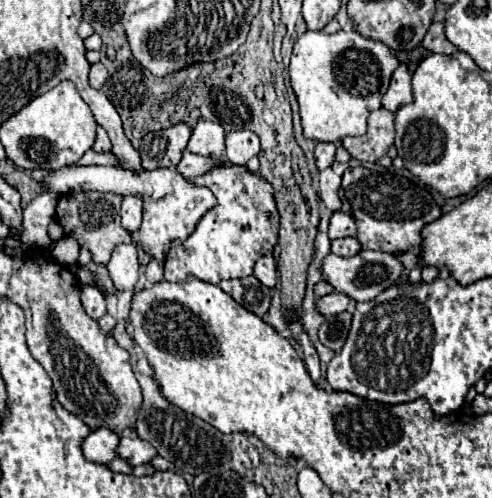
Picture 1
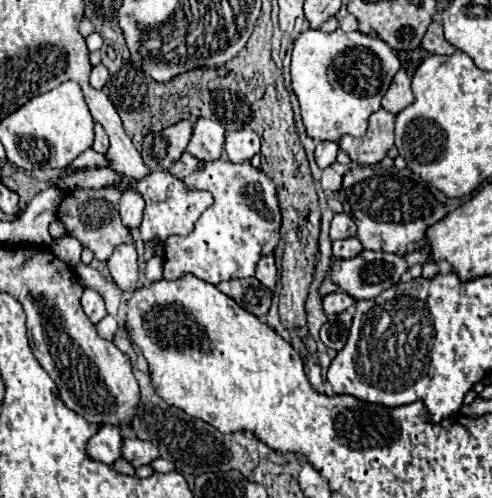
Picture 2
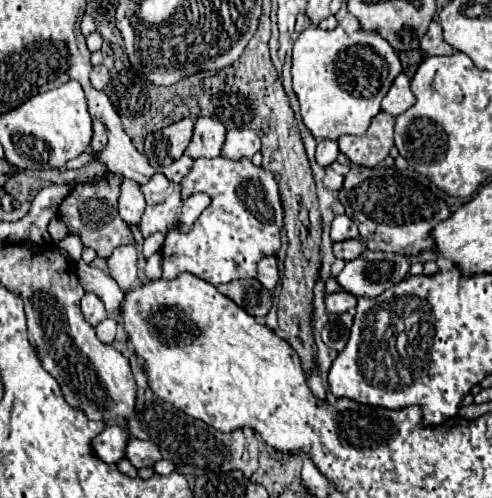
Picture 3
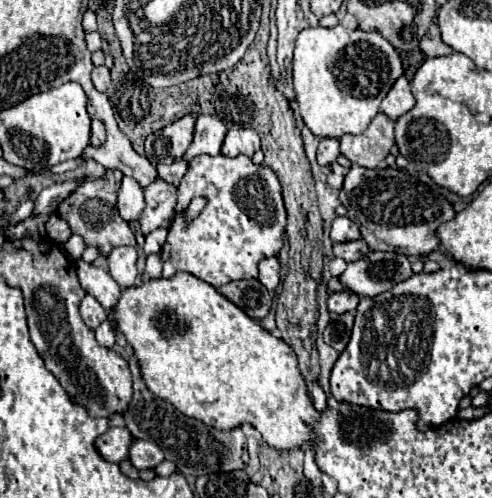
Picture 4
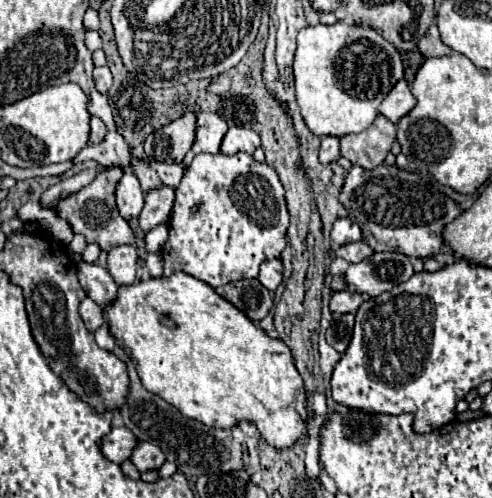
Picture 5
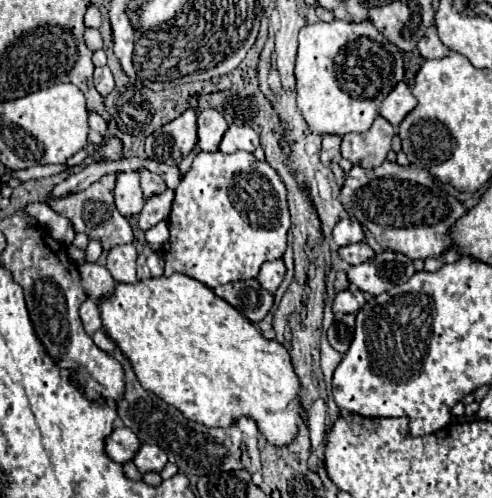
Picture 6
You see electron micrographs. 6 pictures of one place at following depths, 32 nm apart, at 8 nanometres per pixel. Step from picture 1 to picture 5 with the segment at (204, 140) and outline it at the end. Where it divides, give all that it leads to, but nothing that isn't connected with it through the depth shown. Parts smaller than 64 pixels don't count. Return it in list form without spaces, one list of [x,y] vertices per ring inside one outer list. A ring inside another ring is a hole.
[[[200,112],[198,124],[196,124],[196,144],[192,146],[188,156],[184,156],[182,168],[186,170],[192,162],[192,158],[200,152],[210,152],[210,154],[218,152],[226,130],[228,130],[228,126],[226,126],[224,118],[220,118],[216,112]]]

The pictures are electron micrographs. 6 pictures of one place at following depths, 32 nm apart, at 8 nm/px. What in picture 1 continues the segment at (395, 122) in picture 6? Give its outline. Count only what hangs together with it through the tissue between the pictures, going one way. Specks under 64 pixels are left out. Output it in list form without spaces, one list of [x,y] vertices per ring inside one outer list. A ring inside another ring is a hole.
[[[400,64],[400,68],[392,76],[388,92],[382,98],[382,106],[390,112],[396,112],[398,108],[402,108],[404,104],[410,104],[412,100],[414,96],[412,96],[412,86],[410,86],[410,74],[406,66]]]

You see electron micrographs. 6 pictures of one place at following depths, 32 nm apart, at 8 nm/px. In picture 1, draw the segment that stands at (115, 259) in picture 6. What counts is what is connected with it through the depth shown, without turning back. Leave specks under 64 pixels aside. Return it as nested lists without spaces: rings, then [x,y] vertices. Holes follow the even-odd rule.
[[[120,244],[114,248],[110,262],[106,264],[114,286],[122,290],[134,290],[138,282],[138,256],[134,244]]]

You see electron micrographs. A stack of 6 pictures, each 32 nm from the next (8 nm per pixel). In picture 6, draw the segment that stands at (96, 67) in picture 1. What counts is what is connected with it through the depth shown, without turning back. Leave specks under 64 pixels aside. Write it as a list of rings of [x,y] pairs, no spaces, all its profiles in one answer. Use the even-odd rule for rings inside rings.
[[[108,66],[94,70],[94,86],[102,96],[108,96],[114,90],[114,78],[112,78],[112,72]]]

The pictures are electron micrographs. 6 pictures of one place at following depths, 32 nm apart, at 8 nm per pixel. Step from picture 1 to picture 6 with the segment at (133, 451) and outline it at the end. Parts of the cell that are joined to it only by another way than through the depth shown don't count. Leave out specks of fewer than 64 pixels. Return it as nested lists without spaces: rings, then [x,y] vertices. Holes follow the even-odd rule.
[[[142,444],[142,448],[136,452],[134,460],[136,468],[146,474],[146,472],[162,472],[162,468],[168,462],[168,456],[162,448],[156,448],[152,444]]]

